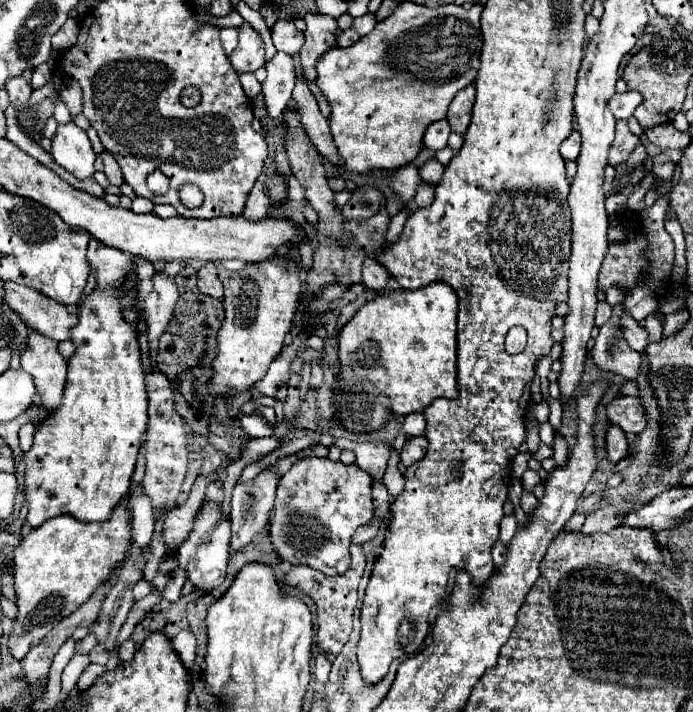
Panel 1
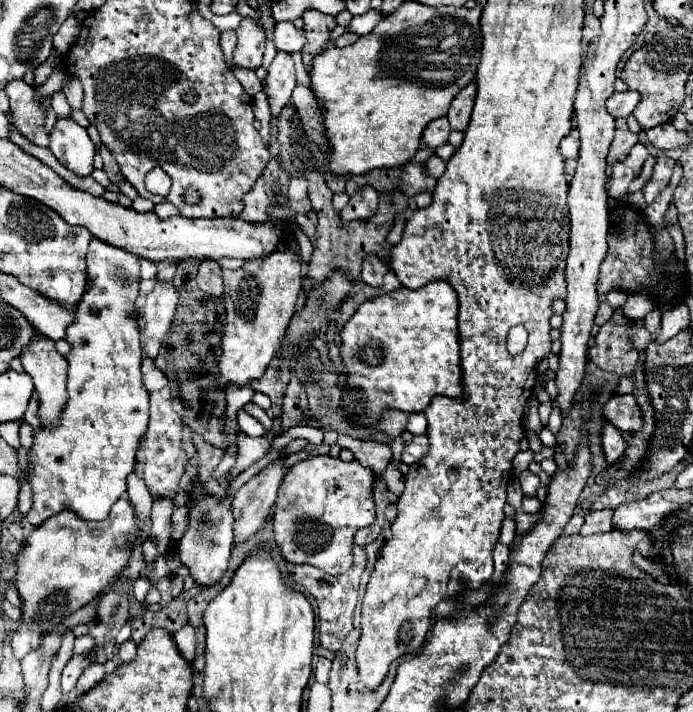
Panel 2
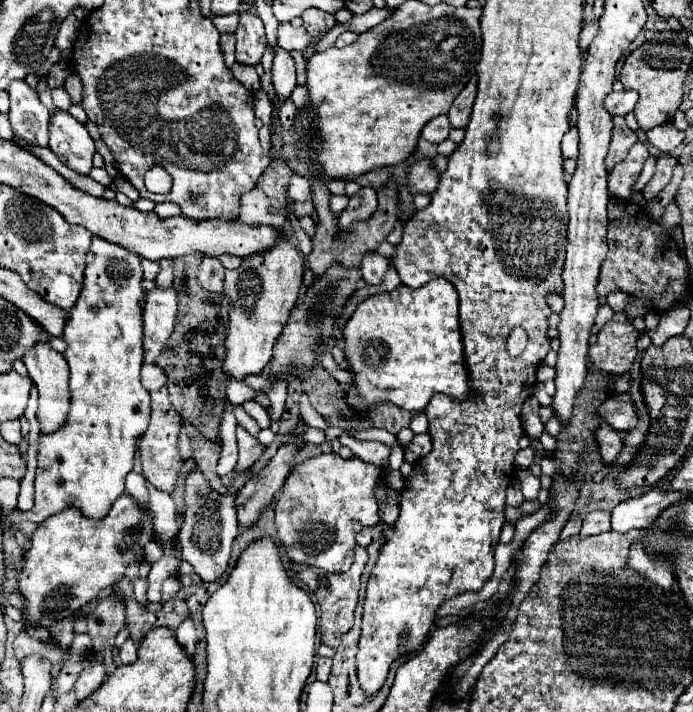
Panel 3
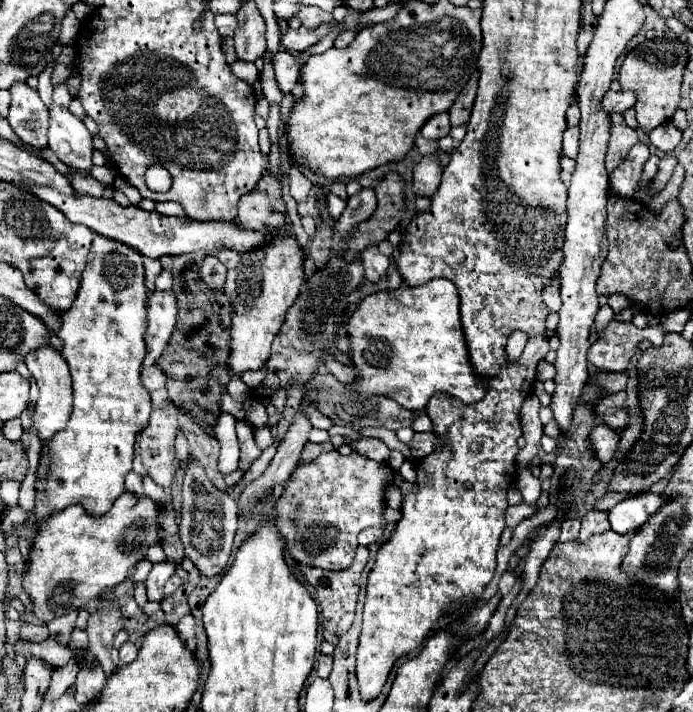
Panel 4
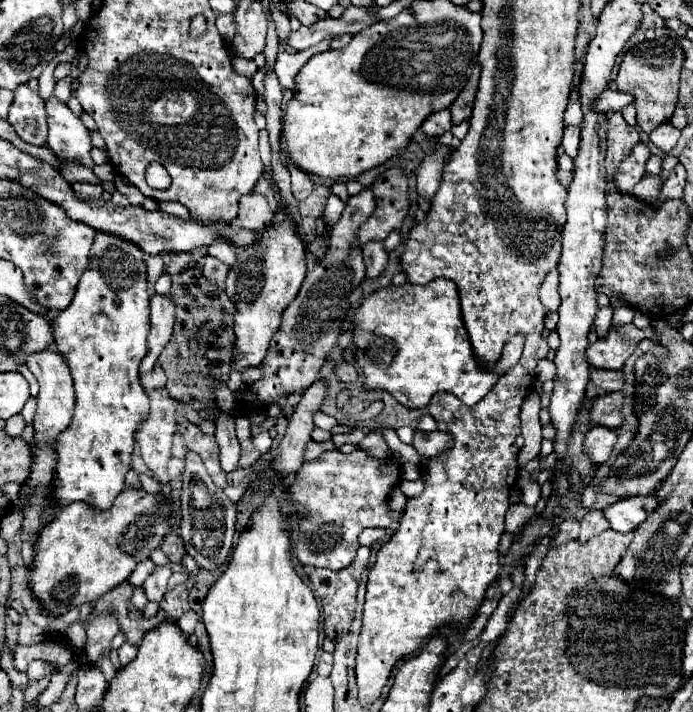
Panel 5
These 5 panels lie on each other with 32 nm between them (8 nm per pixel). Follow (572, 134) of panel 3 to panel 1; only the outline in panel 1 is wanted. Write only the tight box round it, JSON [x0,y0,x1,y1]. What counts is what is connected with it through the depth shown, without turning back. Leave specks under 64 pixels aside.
[560,130,580,160]

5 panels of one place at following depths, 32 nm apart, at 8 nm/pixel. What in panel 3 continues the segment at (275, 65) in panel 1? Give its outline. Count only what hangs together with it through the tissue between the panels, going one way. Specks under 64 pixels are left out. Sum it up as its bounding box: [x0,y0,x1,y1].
[272,50,296,102]

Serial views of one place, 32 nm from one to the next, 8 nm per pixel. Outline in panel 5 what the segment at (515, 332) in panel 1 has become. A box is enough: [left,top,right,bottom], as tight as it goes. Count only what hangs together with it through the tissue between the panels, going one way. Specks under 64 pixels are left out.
[352,278,524,408]

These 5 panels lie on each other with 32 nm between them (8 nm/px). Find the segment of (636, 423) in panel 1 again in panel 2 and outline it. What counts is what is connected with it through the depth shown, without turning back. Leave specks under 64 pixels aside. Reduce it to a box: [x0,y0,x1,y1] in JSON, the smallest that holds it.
[602,394,642,432]

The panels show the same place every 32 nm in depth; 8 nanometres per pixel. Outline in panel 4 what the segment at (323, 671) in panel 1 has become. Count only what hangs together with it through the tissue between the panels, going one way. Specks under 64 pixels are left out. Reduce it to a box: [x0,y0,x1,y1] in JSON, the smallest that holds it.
[316,654,332,678]

